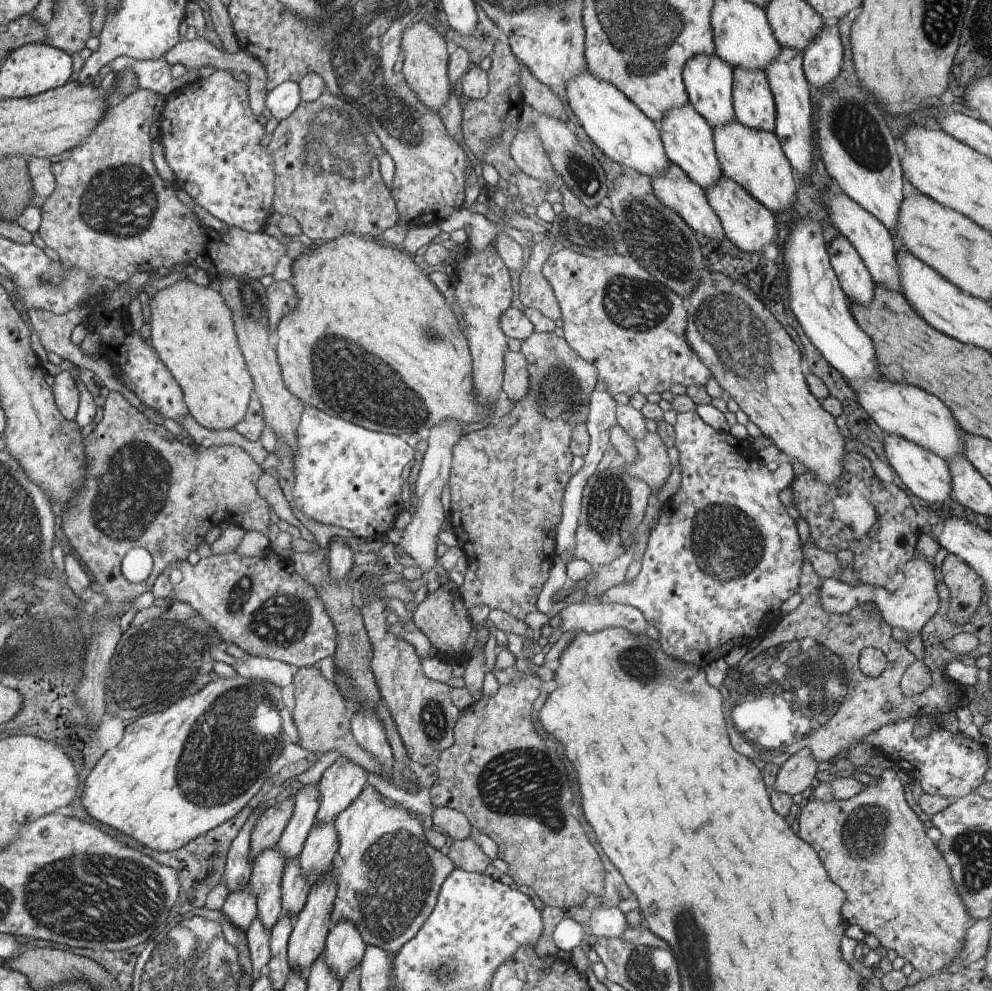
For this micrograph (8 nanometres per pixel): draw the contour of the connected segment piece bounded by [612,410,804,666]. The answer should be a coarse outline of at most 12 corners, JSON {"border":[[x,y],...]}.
{"border":[[696,410],[682,481],[613,591],[708,666],[799,592],[774,472]]}

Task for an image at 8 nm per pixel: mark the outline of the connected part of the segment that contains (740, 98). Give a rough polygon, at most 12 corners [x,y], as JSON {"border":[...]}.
{"border":[[733,68],[736,120],[774,132],[777,101],[760,70]]}

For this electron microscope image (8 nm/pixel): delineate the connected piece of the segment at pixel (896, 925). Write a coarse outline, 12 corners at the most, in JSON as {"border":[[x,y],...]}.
{"border":[[886,768],[797,835],[842,918],[932,974],[972,924]]}

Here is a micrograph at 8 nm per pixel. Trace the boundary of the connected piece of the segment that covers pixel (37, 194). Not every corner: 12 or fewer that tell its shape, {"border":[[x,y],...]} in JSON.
{"border":[[30,157],[32,204],[42,204],[57,188],[53,163]]}

